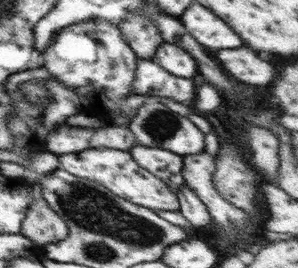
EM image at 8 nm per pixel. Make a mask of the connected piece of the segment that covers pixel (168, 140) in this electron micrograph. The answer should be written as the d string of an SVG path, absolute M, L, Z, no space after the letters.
M145 102L145 106L139 108L137 116L131 120L129 128L135 134L138 144L151 148L162 148L184 157L185 155L196 155L203 152L204 133L185 116L179 116L177 112L171 112L165 104L159 102Z

